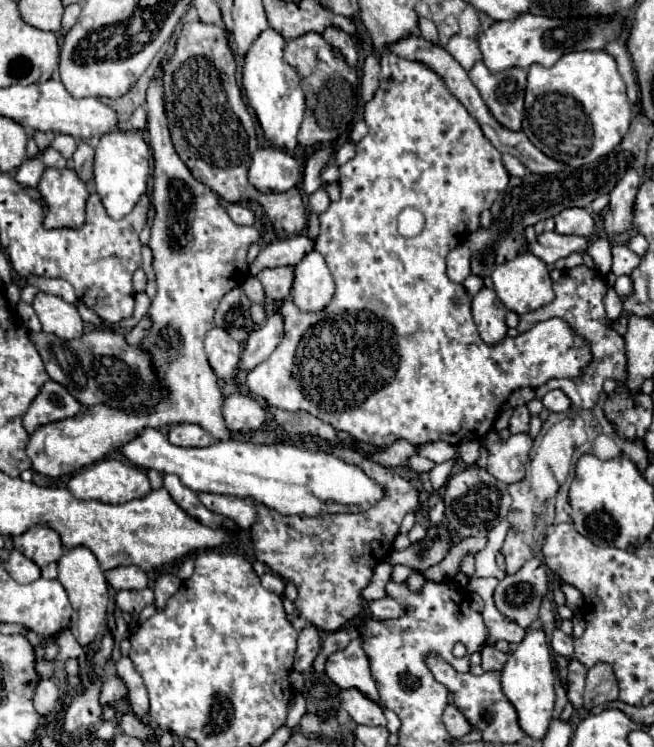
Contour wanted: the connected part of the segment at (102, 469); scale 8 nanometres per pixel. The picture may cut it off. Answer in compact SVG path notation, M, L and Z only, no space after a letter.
M99 460L95 464L83 468L69 480L67 488L79 500L99 500L99 502L107 502L107 504L123 504L123 502L129 502L135 498L143 498L151 490L149 478L145 472L141 472L139 468L129 466L125 462L119 462L119 460Z

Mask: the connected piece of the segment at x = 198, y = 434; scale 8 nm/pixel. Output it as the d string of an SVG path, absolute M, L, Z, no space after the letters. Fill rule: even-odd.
M177 424L169 430L169 442L175 446L183 448L193 448L193 446L211 446L215 440L209 432L205 432L197 424Z

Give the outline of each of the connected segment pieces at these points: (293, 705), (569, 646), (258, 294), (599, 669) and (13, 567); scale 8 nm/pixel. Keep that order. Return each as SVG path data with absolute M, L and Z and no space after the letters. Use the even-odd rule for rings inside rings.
M295 694L295 698L289 702L289 714L287 714L287 722L285 726L289 726L289 730L297 730L297 724L301 720L301 716L307 712L307 702L305 702L305 696L303 694Z
M559 628L553 630L551 648L553 648L555 654L561 654L565 658L573 658L573 638L571 636L565 636Z
M249 276L249 278L243 282L243 292L245 292L245 296L247 296L251 302L259 302L259 304L265 302L263 286L261 286L261 282L259 282L255 276Z
M597 664L587 672L585 680L585 692L583 692L583 708L591 710L595 706L601 706L605 702L617 700L617 680L607 664Z
M11 550L11 556L5 562L5 568L11 574L11 578L19 584L29 584L41 576L39 566L35 562L31 562L29 558L25 558L19 550Z

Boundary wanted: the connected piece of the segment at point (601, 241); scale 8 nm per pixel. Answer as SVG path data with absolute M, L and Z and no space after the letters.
M599 238L589 245L586 254L592 257L599 273L606 275L611 270L612 253L611 246L606 238Z

